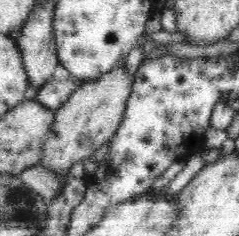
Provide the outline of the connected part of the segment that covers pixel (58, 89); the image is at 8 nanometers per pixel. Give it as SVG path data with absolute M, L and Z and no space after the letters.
M58 65L54 79L48 81L36 95L38 103L48 107L52 111L60 109L60 106L73 95L73 91L77 89L80 81L71 80L68 73L63 69L62 65Z

